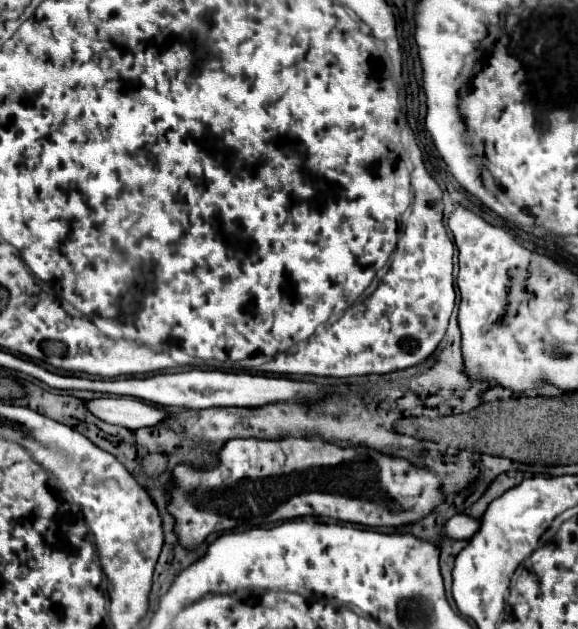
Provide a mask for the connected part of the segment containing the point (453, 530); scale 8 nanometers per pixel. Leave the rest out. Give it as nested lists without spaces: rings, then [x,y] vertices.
[[[455,515],[445,523],[441,533],[449,539],[469,539],[475,531],[477,531],[477,519],[471,519],[467,515]]]

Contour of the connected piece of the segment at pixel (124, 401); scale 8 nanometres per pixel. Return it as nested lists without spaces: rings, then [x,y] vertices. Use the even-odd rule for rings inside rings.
[[[129,397],[93,399],[93,401],[87,401],[87,407],[91,409],[91,413],[101,417],[103,421],[125,425],[127,429],[153,427],[169,417],[167,411],[139,399],[129,399]]]

